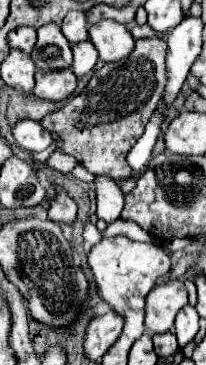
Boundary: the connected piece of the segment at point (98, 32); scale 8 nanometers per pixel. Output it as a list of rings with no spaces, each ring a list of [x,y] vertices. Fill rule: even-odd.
[[[102,20],[90,26],[90,42],[96,46],[102,62],[116,62],[126,58],[134,48],[134,38],[124,24]]]

